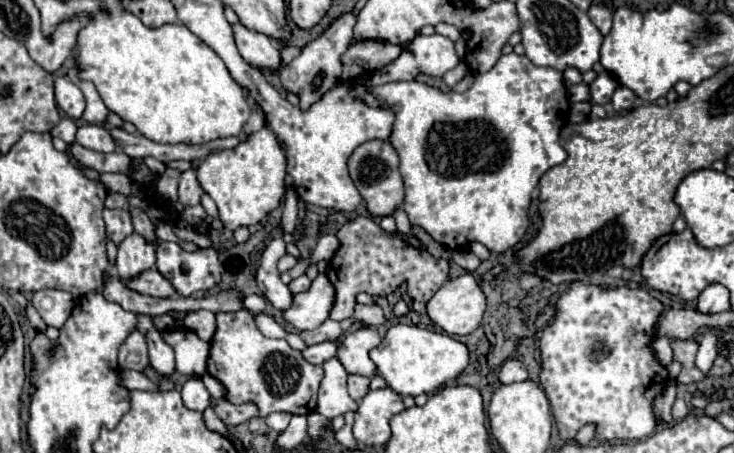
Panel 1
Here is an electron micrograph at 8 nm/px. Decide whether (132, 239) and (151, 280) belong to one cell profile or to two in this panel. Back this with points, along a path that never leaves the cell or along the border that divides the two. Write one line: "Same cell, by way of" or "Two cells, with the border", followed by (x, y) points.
Two cells, with the border (122, 280), (132, 278), (133, 276), (136, 276), (137, 274), (144, 272), (145, 270), (150, 270), (151, 268), (155, 267)

